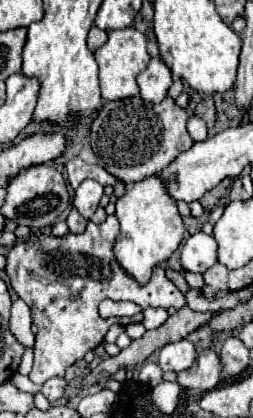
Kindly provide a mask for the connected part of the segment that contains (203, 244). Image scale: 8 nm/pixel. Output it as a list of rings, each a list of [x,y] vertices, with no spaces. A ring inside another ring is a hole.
[[[198,230],[196,234],[192,234],[186,240],[186,244],[182,248],[184,270],[200,272],[200,274],[206,272],[216,262],[216,250],[218,250],[218,244],[216,244],[214,236],[204,234],[202,230]]]

